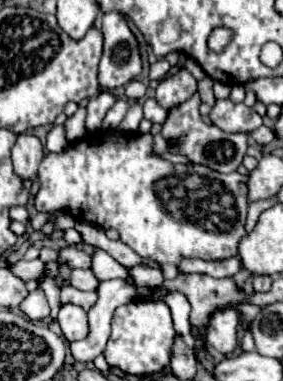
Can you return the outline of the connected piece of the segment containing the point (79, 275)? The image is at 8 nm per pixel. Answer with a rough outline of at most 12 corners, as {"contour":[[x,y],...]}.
{"contour":[[75,269],[71,285],[95,291],[99,281],[91,269]]}

